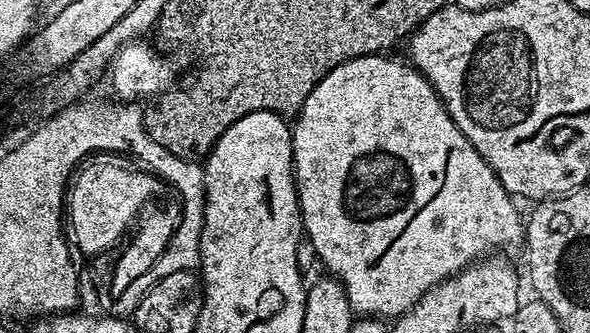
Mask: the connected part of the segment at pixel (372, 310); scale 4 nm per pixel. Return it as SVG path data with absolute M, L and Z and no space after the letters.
M393 54L361 55L336 65L308 93L308 101L298 110L292 123L292 149L294 150L294 184L298 187L298 204L302 210L302 229L310 247L327 267L329 274L341 283L350 302L350 310L362 317L397 317L411 311L437 283L452 278L475 261L481 261L505 247L521 248L524 243L524 215L518 212L519 204L507 193L496 173L476 153L476 149L460 133L432 85L405 58L393 59Z

